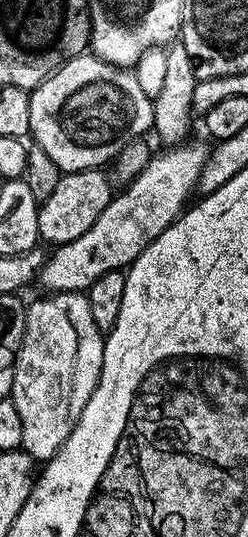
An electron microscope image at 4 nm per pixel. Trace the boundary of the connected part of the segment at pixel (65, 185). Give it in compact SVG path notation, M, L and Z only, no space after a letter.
M100 168L63 173L58 186L51 191L50 198L39 203L37 214L40 240L45 245L59 246L66 242L74 242L74 238L82 238L82 234L86 234L86 230L90 230L94 222L98 222L102 210L110 206L113 195L112 184Z

